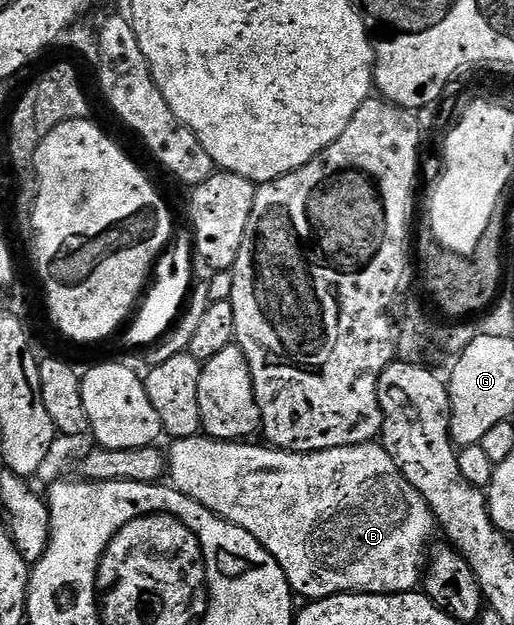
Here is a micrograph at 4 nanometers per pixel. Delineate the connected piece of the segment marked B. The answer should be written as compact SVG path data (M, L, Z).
M207 435L181 437L173 440L171 444L172 450L169 448L166 453L166 477L172 488L202 503L202 507L206 507L217 517L250 531L250 535L254 535L254 539L258 539L258 543L262 543L262 547L266 547L266 551L274 555L278 567L282 567L290 583L293 594L300 596L301 593L302 596L308 597L304 599L319 599L333 597L339 593L411 593L421 584L426 558L430 553L430 542L433 540L432 532L437 532L438 526L426 499L422 499L418 491L414 491L412 484L404 478L402 471L398 471L394 459L382 444L334 447L317 453L287 453L284 449L265 447L263 444L260 446L239 441L219 441Z

